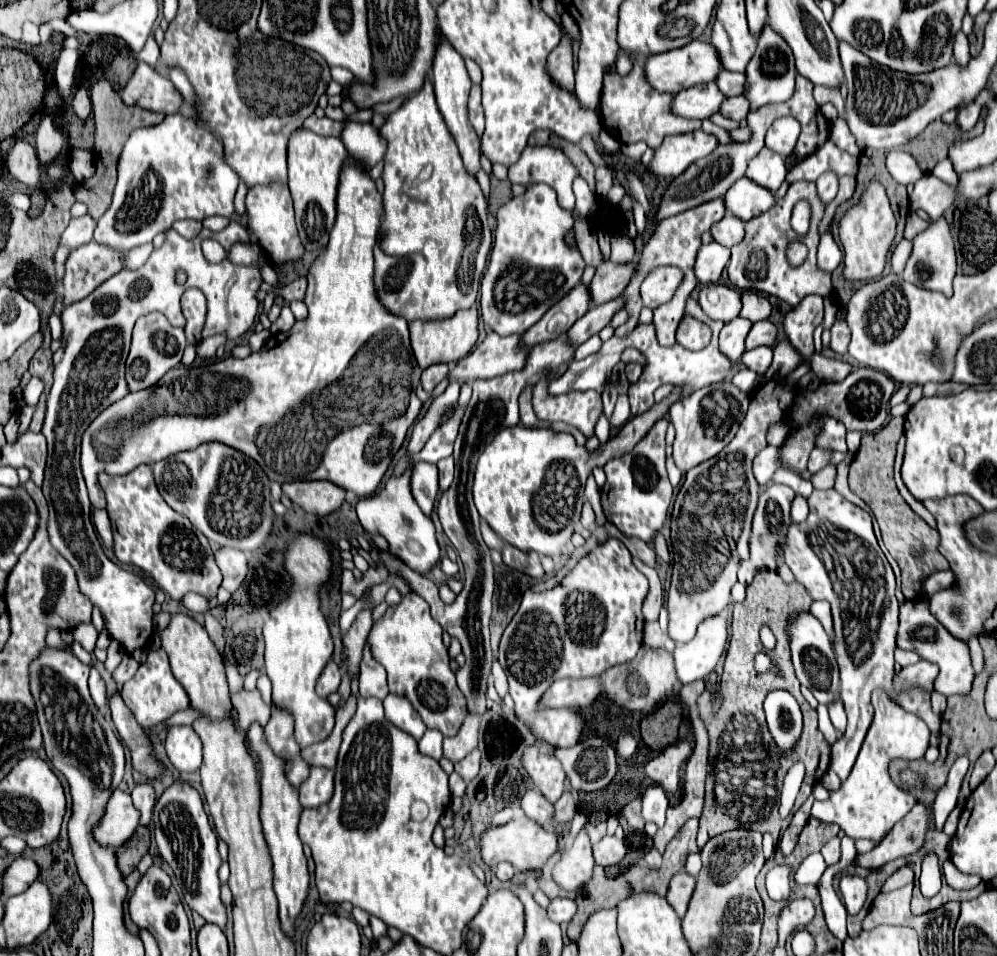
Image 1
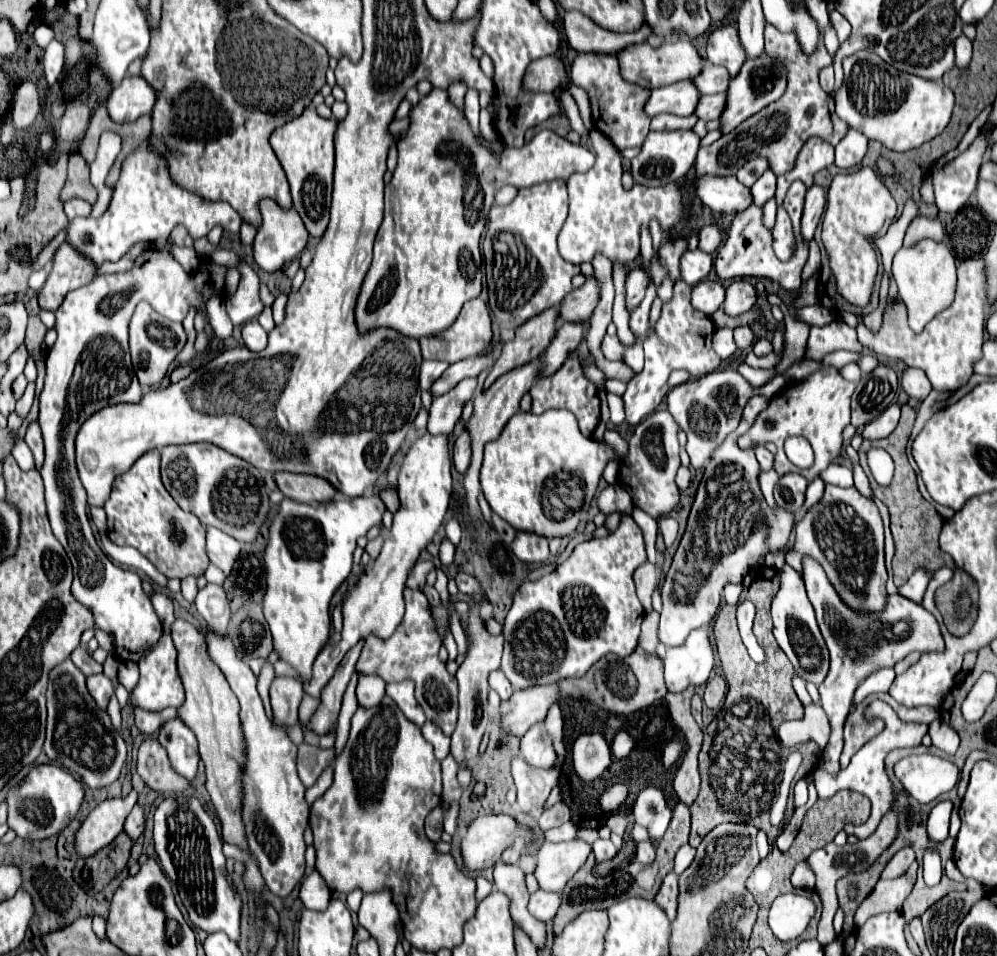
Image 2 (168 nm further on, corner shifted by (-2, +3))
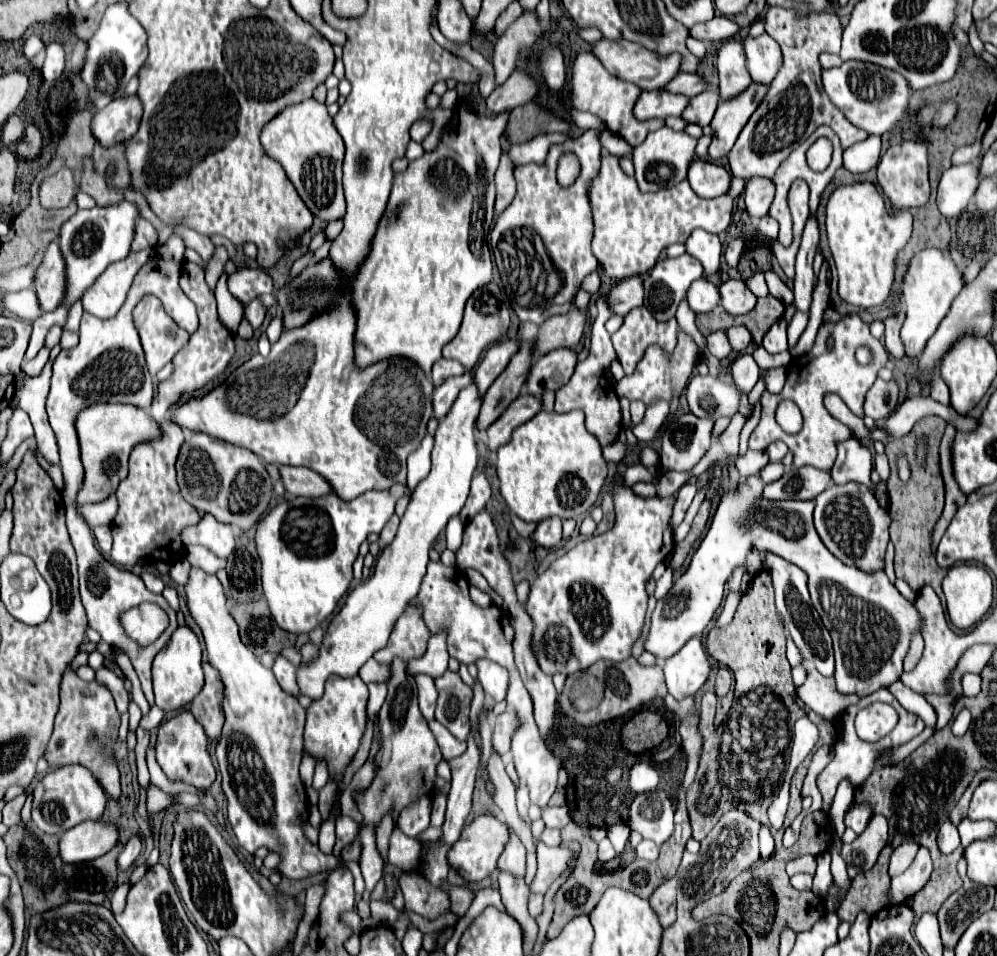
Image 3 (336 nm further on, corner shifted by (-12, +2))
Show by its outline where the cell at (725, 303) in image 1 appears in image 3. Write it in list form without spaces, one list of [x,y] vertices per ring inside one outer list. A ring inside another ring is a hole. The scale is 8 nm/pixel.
[[[700,278],[694,280],[688,288],[686,294],[686,302],[692,308],[694,314],[702,314],[702,312],[710,312],[716,304],[720,304],[720,294],[718,294],[718,286],[714,286],[712,282]]]

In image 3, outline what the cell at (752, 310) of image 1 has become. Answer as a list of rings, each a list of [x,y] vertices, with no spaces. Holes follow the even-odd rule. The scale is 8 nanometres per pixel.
[[[726,280],[718,286],[720,290],[720,306],[728,314],[744,314],[756,306],[756,296],[748,290],[744,280]]]

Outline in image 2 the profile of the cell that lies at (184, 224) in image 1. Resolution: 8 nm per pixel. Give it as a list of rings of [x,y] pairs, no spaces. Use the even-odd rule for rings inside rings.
[[[176,225],[170,237],[174,239],[174,243],[176,243],[178,247],[194,247],[194,239],[190,237],[190,233],[186,231],[184,225]]]

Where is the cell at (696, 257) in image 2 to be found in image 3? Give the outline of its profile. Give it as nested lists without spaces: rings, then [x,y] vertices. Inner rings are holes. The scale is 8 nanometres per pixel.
[[[692,256],[660,258],[652,272],[644,276],[644,306],[656,320],[668,320],[684,300],[688,284],[698,278],[704,278],[704,274],[700,272],[698,260],[692,260]]]

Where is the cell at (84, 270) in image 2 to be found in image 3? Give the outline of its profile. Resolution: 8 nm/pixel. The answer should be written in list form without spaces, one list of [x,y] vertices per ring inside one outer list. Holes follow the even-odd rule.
[[[50,242],[44,252],[42,264],[34,274],[34,288],[42,312],[52,312],[64,296],[64,260],[60,260],[58,242]]]

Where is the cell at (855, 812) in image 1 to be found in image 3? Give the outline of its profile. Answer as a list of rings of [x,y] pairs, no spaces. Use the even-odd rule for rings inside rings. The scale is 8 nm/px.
[[[852,804],[844,822],[848,828],[852,828],[856,834],[860,834],[866,828],[870,816],[872,816],[872,810],[866,804]]]

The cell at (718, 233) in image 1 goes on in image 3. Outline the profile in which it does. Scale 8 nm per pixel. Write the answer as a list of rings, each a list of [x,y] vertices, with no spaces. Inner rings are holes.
[[[694,230],[686,240],[686,254],[694,256],[702,268],[704,276],[712,276],[720,268],[720,256],[722,256],[722,244],[716,234],[710,234],[706,230]]]

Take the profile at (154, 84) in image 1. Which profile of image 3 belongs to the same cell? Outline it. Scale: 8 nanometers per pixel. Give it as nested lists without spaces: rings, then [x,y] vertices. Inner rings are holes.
[[[122,96],[120,100],[112,100],[112,104],[108,104],[106,108],[98,110],[92,118],[92,134],[96,138],[96,142],[104,148],[112,148],[116,144],[122,144],[126,140],[130,140],[130,136],[136,132],[138,122],[140,122],[140,100],[138,96]]]

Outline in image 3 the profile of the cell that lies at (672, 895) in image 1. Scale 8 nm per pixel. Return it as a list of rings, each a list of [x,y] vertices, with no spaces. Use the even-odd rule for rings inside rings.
[[[666,880],[650,896],[650,906],[656,912],[660,926],[668,928],[676,920],[676,880]]]

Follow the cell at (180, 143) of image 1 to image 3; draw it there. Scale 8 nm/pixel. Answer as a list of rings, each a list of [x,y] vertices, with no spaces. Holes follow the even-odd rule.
[[[124,200],[120,204],[106,206],[106,208],[96,206],[90,210],[78,210],[74,216],[70,216],[62,224],[60,252],[66,264],[66,294],[64,294],[62,304],[56,310],[44,312],[32,322],[32,336],[30,336],[28,352],[26,352],[28,360],[34,358],[38,350],[44,346],[44,338],[52,326],[60,326],[60,328],[66,326],[70,306],[80,300],[80,296],[88,290],[88,284],[92,284],[92,280],[96,280],[96,276],[100,276],[100,272],[104,272],[108,264],[116,260],[124,260],[124,256],[128,256],[130,242],[134,238],[134,222],[138,216],[140,216],[138,208],[132,202]]]

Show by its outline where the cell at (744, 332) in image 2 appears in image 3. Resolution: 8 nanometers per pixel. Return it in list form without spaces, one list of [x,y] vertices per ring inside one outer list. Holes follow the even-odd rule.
[[[730,326],[726,330],[726,334],[728,334],[728,342],[734,352],[746,350],[752,342],[752,336],[748,336],[748,328],[744,328],[744,326]]]

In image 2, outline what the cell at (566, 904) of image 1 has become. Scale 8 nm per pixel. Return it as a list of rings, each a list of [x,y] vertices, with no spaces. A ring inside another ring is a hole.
[[[536,891],[532,897],[530,897],[530,903],[528,903],[528,911],[544,921],[544,923],[550,923],[558,909],[562,905],[562,895],[560,893],[552,893],[552,891]]]

